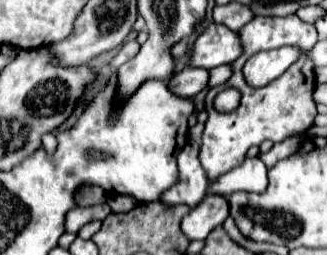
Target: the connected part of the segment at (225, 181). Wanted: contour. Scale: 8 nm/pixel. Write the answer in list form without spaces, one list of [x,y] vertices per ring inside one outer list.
[[[246,158],[240,168],[234,168],[232,172],[226,172],[224,176],[218,176],[210,184],[210,194],[230,196],[230,192],[244,190],[244,192],[264,192],[268,188],[268,168],[264,162],[256,158]]]

